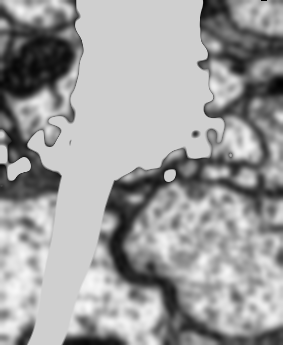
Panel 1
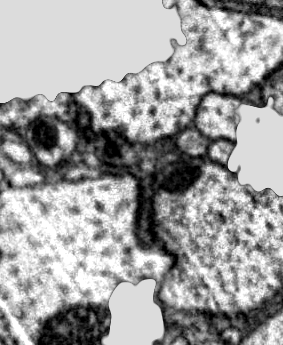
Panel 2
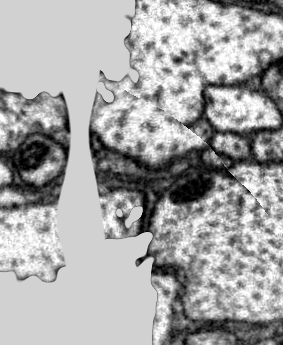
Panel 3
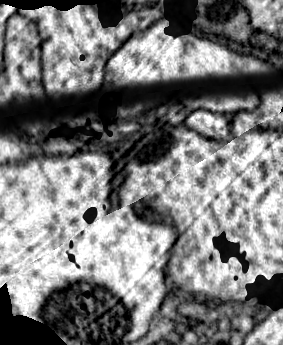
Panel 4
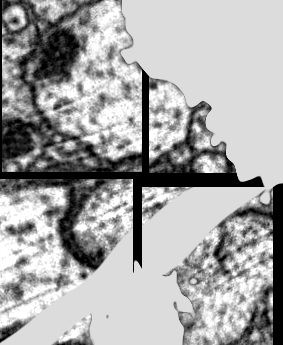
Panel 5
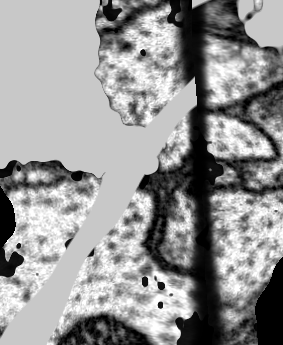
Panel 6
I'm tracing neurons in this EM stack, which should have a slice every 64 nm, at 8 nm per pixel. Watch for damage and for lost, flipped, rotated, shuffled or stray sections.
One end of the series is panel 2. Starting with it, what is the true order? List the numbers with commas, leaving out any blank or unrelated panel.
2, 4, 3, 6, 5, 1

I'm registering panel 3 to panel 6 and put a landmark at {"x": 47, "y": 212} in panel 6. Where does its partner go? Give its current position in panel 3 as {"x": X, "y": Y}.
{"x": 13, "y": 237}

